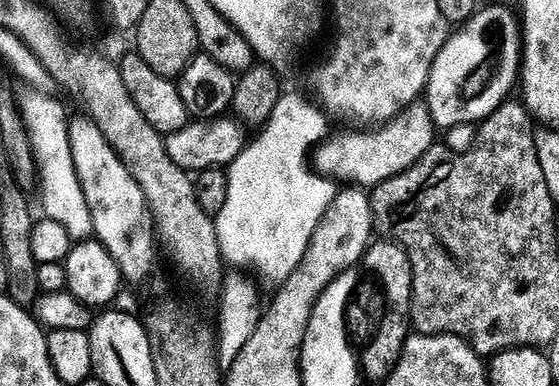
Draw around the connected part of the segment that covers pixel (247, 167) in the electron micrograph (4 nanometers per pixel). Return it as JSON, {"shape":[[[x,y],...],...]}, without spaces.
{"shape":[[[282,96],[264,123],[265,131],[254,142],[252,139],[227,168],[229,191],[225,194],[221,211],[215,214],[220,257],[238,271],[254,270],[265,282],[282,284],[296,272],[312,242],[313,233],[339,193],[338,183],[311,165],[311,151],[321,146],[330,133],[325,123],[326,115],[313,106],[308,106],[301,98]]]}

